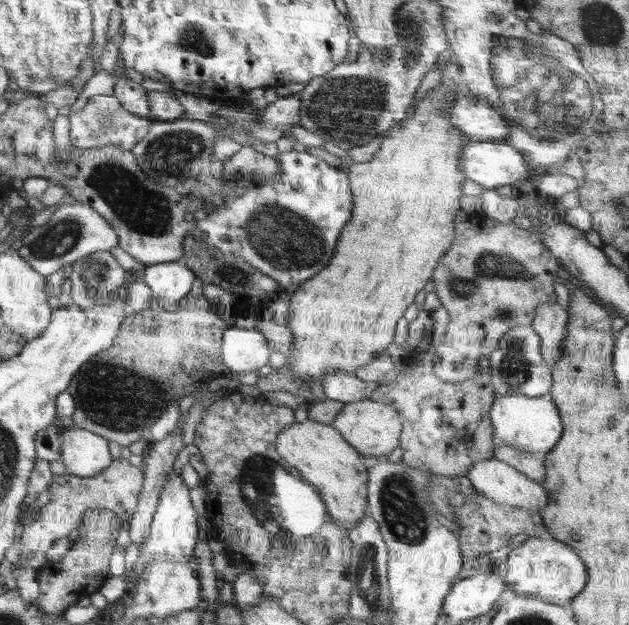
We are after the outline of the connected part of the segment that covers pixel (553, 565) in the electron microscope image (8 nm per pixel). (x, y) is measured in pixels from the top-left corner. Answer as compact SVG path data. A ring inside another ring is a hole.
M532 538L514 548L505 561L505 584L509 593L535 596L545 602L569 607L570 602L583 590L587 582L587 568L579 554L565 542L553 538Z

